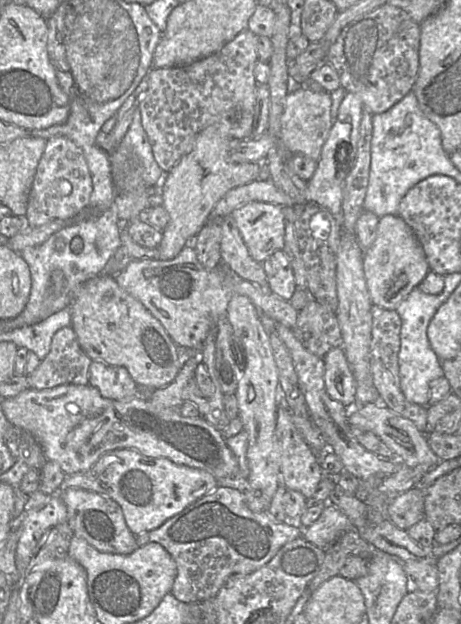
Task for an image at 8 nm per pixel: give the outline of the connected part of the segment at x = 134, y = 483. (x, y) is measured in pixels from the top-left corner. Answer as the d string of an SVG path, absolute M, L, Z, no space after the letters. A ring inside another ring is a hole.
M116 449L103 454L89 470L66 475L60 489L79 488L111 498L120 505L127 526L137 536L157 529L218 486L216 478L205 470L178 465L165 457L147 457L133 449Z

